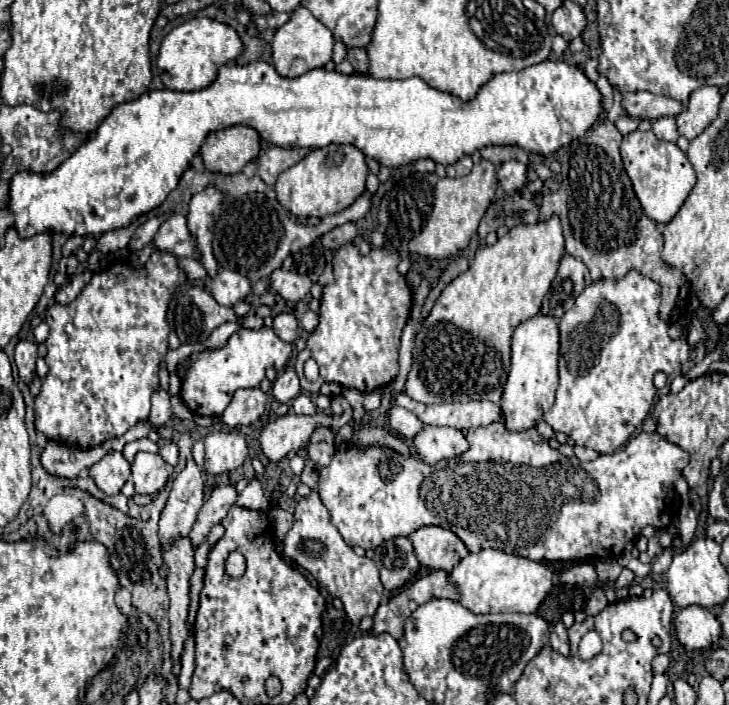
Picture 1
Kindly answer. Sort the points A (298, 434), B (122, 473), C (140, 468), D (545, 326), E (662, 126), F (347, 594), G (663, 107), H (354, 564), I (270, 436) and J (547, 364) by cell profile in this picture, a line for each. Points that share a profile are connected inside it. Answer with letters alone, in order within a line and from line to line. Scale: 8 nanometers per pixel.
A I
B
C
D J
E
F H
G

